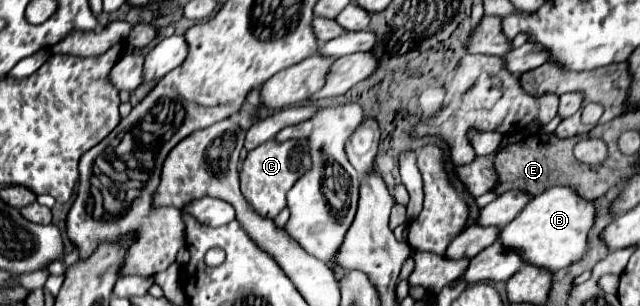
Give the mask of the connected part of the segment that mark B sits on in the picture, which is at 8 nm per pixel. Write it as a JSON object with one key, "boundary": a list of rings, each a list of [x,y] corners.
{"boundary":[[[557,185],[545,189],[533,197],[527,207],[501,229],[501,243],[509,249],[519,251],[527,263],[559,271],[571,263],[577,263],[587,253],[587,235],[595,223],[595,203],[579,197],[569,185]]]}

